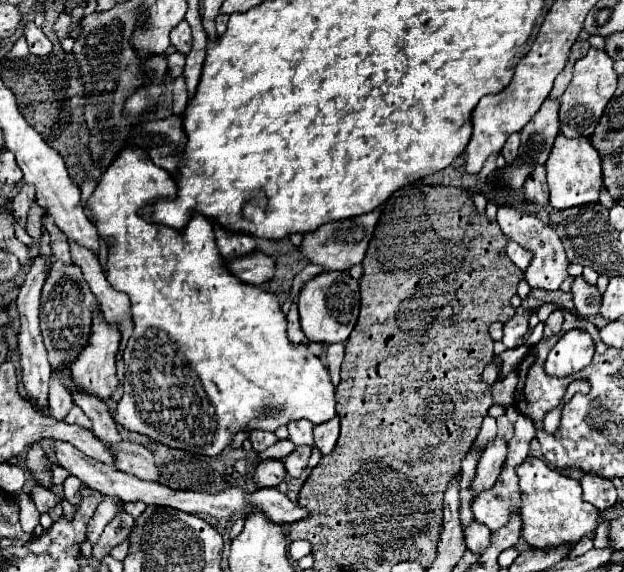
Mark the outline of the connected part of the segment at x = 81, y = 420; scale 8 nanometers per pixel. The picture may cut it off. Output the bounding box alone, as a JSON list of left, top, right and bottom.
[65,406,91,430]

